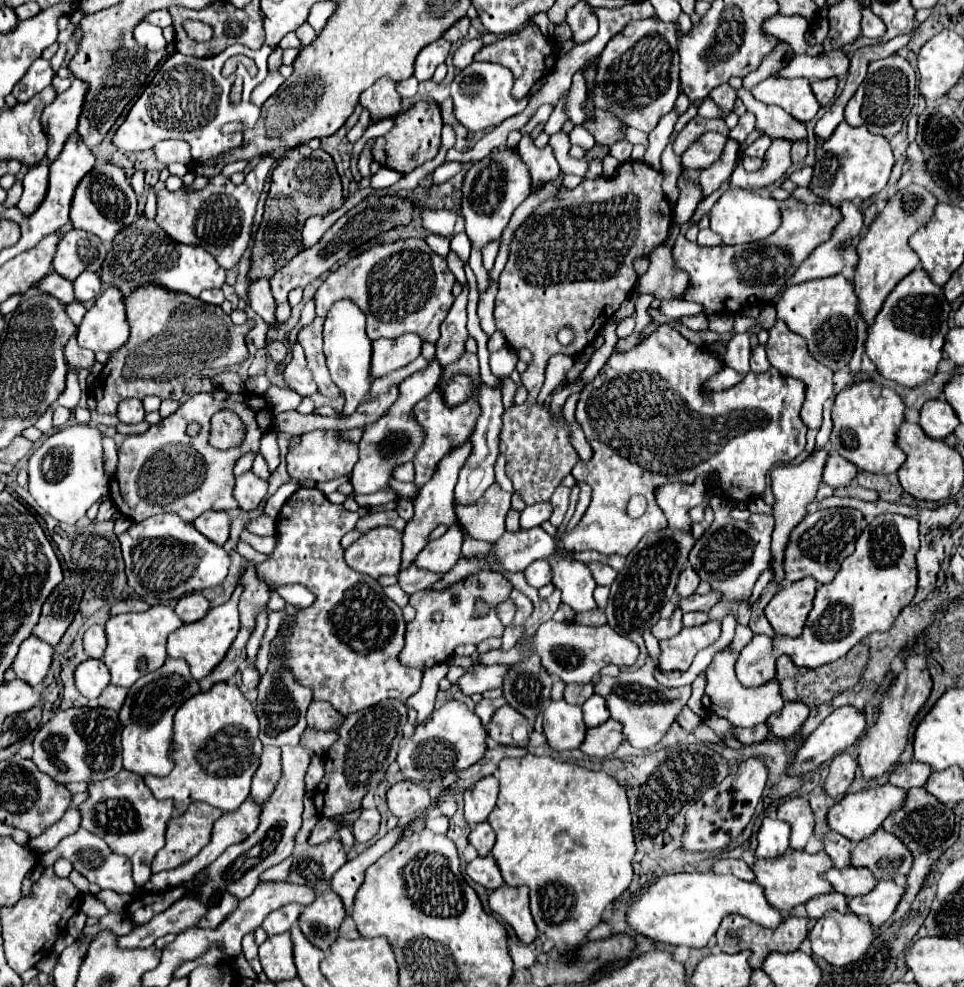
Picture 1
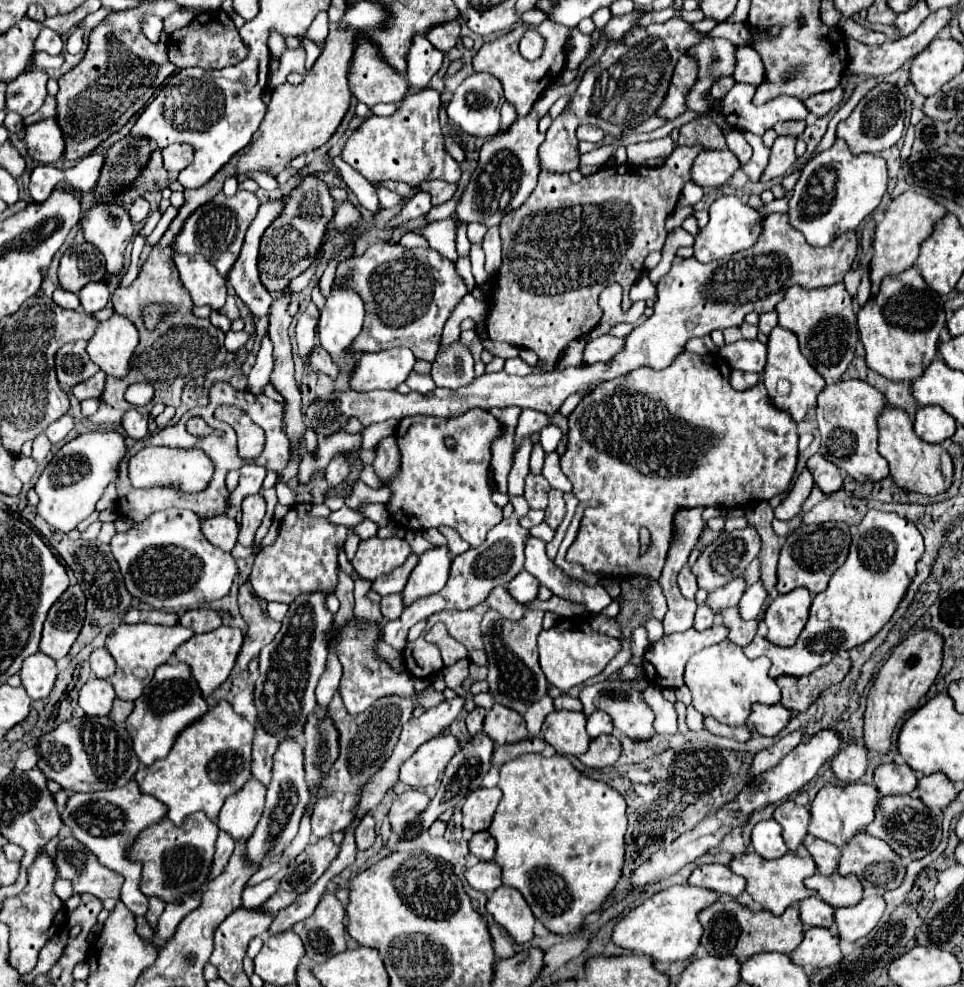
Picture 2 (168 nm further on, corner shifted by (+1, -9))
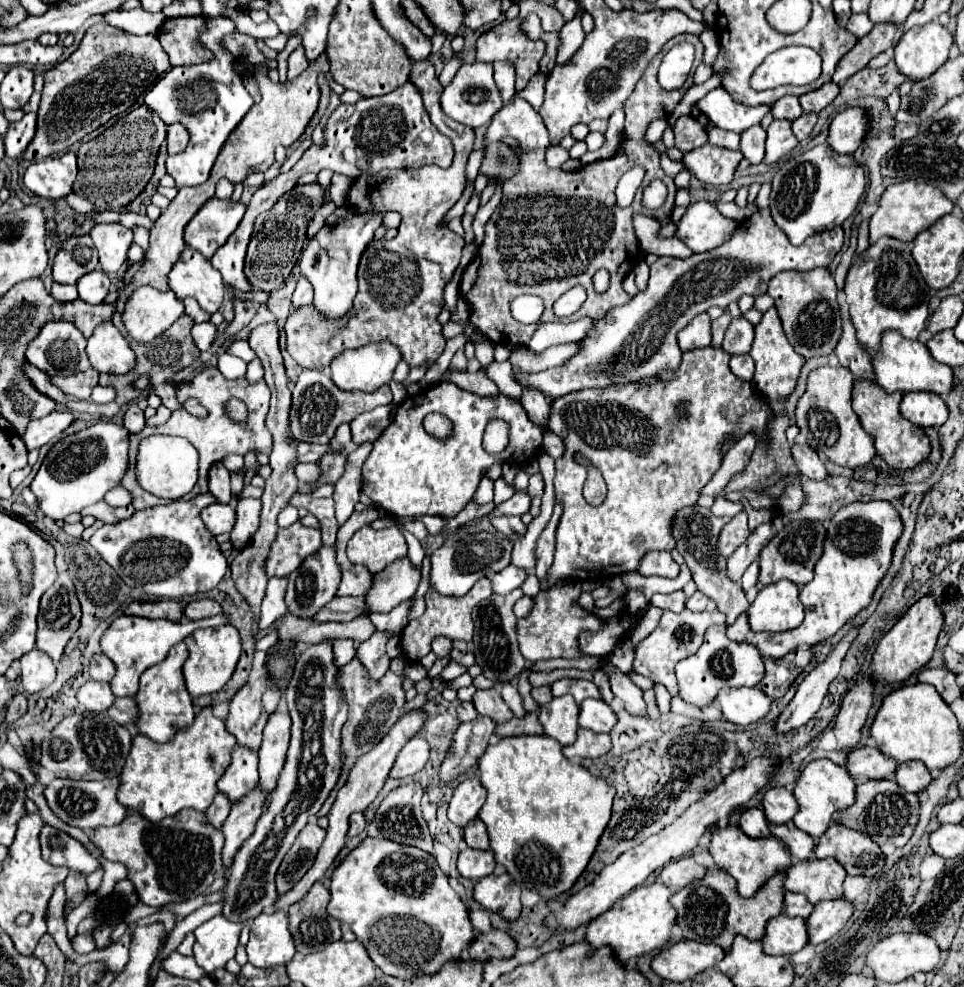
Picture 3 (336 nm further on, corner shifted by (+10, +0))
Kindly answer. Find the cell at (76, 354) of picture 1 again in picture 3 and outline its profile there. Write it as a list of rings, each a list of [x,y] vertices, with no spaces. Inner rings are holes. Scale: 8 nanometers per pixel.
[[[48,321],[30,341],[26,359],[48,375],[72,375],[90,369],[86,339],[70,321]]]

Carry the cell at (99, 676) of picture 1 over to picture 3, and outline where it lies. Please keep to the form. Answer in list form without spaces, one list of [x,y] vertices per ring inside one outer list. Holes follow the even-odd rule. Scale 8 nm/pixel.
[[[92,679],[80,687],[76,697],[86,711],[94,711],[94,713],[106,713],[116,699],[112,695],[108,683],[100,683],[100,681],[92,681]]]

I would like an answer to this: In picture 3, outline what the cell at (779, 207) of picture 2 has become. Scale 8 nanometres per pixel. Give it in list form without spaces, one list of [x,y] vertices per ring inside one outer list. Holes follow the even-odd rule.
[[[714,203],[716,205],[716,209],[720,209],[720,213],[724,213],[724,217],[730,217],[730,219],[734,219],[734,221],[742,221],[744,217],[750,217],[754,211],[756,211],[756,207],[754,207],[754,203],[750,203],[750,205],[746,205],[746,207],[738,207],[736,203]]]

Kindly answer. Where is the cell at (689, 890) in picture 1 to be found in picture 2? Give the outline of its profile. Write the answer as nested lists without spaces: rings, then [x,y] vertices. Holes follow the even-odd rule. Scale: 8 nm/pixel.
[[[691,884],[669,886],[653,894],[643,904],[633,908],[625,918],[621,918],[613,928],[613,942],[635,954],[647,954],[657,962],[687,960],[695,954],[703,936],[703,926],[697,918],[699,910],[705,910],[705,906],[711,906],[711,902],[717,900],[719,894],[715,894],[713,890],[703,890]]]

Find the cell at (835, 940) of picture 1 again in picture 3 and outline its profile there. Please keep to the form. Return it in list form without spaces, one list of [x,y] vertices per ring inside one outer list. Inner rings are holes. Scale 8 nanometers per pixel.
[[[778,915],[766,923],[762,947],[766,955],[790,955],[808,943],[806,921],[802,917]]]

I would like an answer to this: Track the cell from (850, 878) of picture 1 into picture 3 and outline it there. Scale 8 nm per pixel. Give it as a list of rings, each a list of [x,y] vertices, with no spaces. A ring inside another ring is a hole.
[[[812,857],[810,861],[802,861],[802,863],[790,865],[790,869],[786,869],[784,887],[792,893],[806,895],[806,899],[814,905],[814,903],[820,903],[826,899],[840,899],[844,895],[844,887],[842,887],[844,879],[846,879],[846,871],[842,869],[842,865],[838,865],[838,861]]]

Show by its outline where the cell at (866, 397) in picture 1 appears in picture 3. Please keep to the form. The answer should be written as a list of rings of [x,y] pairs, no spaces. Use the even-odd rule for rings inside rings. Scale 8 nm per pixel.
[[[822,365],[810,371],[806,381],[806,391],[796,405],[796,425],[800,429],[800,439],[804,439],[812,449],[826,455],[826,459],[846,465],[846,467],[864,467],[876,455],[874,439],[862,429],[856,413],[850,405],[852,391],[852,373],[846,367]]]

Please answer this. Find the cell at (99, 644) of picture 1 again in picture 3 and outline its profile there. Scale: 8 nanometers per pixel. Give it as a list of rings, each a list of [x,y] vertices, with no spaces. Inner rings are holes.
[[[104,653],[92,657],[92,661],[90,661],[90,677],[94,681],[108,683],[114,677],[114,673],[116,673],[116,667],[114,667],[114,663]]]

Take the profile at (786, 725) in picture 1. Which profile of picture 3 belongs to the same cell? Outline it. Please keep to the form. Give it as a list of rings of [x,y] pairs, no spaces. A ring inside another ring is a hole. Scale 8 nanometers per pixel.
[[[756,687],[722,689],[716,701],[720,703],[724,719],[734,725],[756,723],[770,711],[770,699]]]

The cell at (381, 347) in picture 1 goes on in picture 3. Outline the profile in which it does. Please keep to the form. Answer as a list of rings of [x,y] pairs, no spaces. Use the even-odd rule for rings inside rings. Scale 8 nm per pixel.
[[[370,343],[358,349],[350,349],[338,357],[334,357],[334,361],[330,363],[330,379],[334,381],[336,387],[340,387],[342,391],[364,391],[364,393],[372,393],[378,387],[390,383],[392,373],[396,369],[396,365],[400,363],[400,351],[392,345],[392,343]]]

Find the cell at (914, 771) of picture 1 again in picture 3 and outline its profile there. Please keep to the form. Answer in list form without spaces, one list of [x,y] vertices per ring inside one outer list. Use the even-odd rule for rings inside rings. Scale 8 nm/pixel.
[[[856,747],[846,757],[846,771],[852,773],[854,781],[886,779],[896,771],[896,761],[880,753],[876,747]]]

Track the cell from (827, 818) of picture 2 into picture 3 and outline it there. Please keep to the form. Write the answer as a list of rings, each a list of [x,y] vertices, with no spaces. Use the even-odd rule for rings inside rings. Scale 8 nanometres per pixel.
[[[816,759],[816,761],[810,761],[800,771],[792,793],[798,801],[798,813],[792,819],[794,825],[812,837],[820,837],[828,829],[834,811],[840,811],[840,809],[854,805],[856,783],[852,781],[850,773],[844,767],[834,765],[830,759]]]

